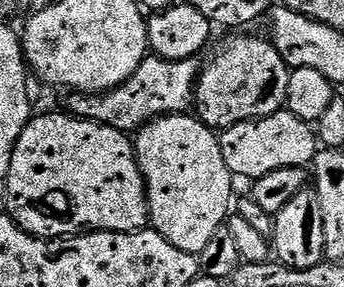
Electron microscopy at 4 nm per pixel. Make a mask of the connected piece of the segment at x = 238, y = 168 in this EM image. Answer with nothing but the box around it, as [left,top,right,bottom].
[219,109,321,181]

